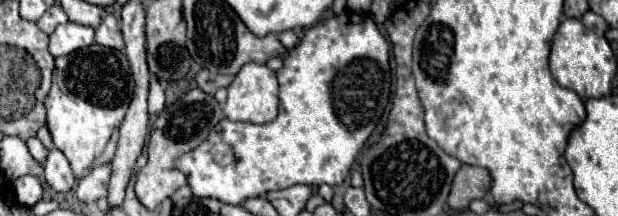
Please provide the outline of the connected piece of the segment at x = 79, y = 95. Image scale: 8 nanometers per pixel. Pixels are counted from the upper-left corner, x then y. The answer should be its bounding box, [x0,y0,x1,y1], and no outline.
[44,43,134,179]

